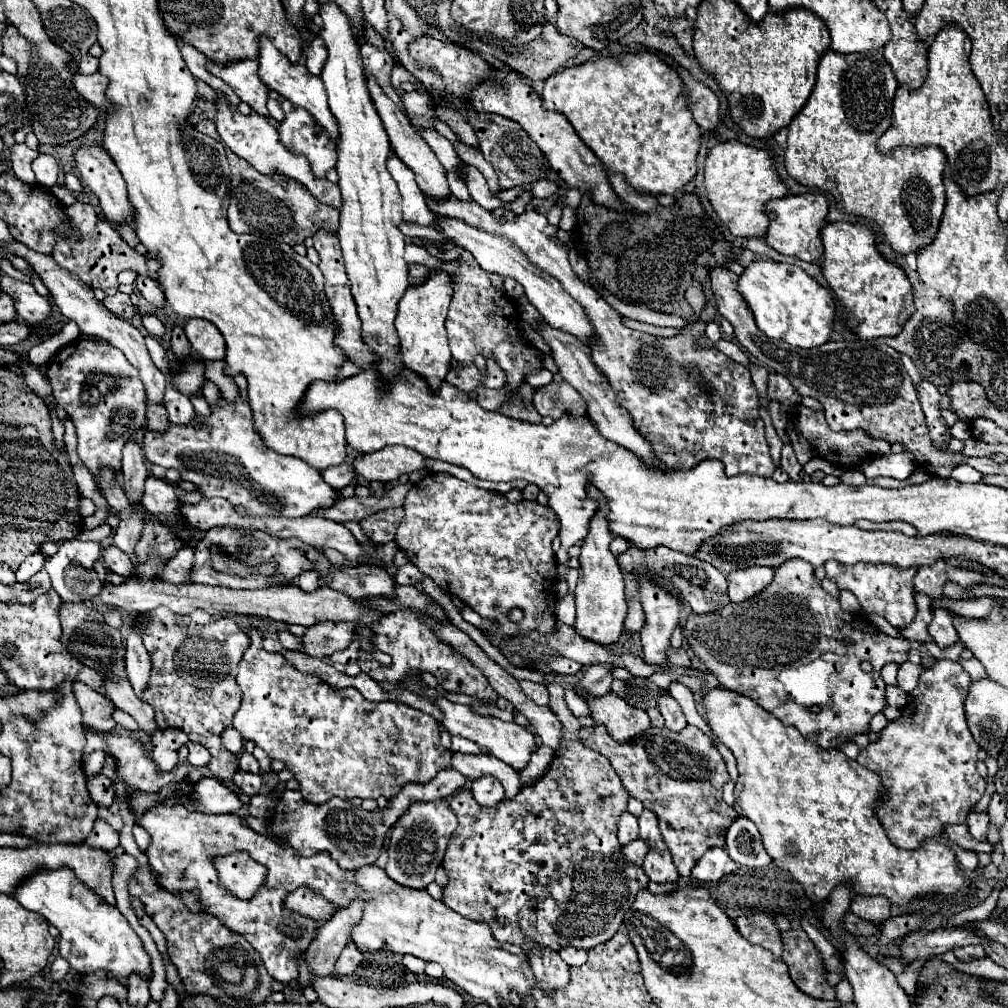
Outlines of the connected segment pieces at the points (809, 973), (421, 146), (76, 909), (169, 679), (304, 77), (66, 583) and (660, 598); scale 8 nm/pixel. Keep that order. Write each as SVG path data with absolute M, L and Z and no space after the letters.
M783 931L783 959L789 967L793 983L815 999L833 999L835 991L827 985L825 967L821 965L819 951L805 931Z
M369 77L367 81L369 81L371 99L373 99L373 103L375 103L377 111L379 111L379 117L381 117L381 121L383 121L383 125L385 125L385 131L387 131L387 135L389 135L389 141L391 141L393 151L399 155L399 159L401 159L409 169L415 171L415 179L417 179L419 187L423 189L423 193L425 193L429 199L433 199L433 201L437 201L437 203L439 203L439 201L449 201L449 199L451 199L451 189L449 189L449 183L447 183L447 173L445 173L443 165L439 163L439 159L435 157L435 153L431 151L431 147L411 129L407 115L403 115L401 109L383 93L383 89L375 83L375 79Z
M59 867L31 873L27 881L15 889L15 899L59 929L59 953L73 969L81 973L95 973L101 969L113 977L129 977L131 973L151 975L149 955L127 919L117 907L83 885L73 869Z
M167 607L139 613L131 625L135 629L139 629L139 633L143 637L143 645L147 647L151 661L153 661L151 679L149 679L147 691L143 695L143 701L147 701L155 709L159 729L167 729L167 727L183 729L191 741L199 741L211 753L211 761L207 765L209 773L221 781L231 779L233 773L237 771L237 755L223 749L221 733L227 727L231 727L231 719L241 705L241 693L239 693L239 685L235 681L235 675L237 675L239 657L243 655L243 651L251 643L249 635L229 617L215 619L209 625L197 625L191 621L189 615L185 615L185 617L175 615Z
M259 37L259 77L261 81L277 91L279 95L287 97L293 105L299 105L303 109L307 109L309 113L313 113L313 119L327 131L327 135L331 139L335 139L335 133L339 133L339 127L335 125L335 117L331 117L329 105L327 105L327 95L323 93L323 81L319 81L319 77L311 75L307 71L307 67L303 63L291 63L283 53L279 53L273 43L267 37Z
M79 539L63 541L59 547L59 553L45 559L43 569L51 575L53 589L59 591L59 597L65 603L91 603L93 597L97 597L99 591L103 589L103 581L99 579L97 571L93 569L93 563L99 557L101 557L101 545L99 543L85 543Z
M639 579L639 593L647 615L645 627L641 629L643 659L647 665L665 671L669 665L667 649L671 647L671 633L679 625L679 601L647 579Z

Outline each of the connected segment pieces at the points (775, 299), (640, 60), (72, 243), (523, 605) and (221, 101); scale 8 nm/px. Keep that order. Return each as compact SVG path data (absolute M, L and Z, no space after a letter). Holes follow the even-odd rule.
M753 261L739 275L737 291L753 311L757 327L769 339L781 339L803 349L819 347L829 341L835 303L829 291L811 279L801 267L775 261Z
M635 53L635 57L617 57L615 61L589 61L589 63L583 63L583 65L563 69L563 71L551 75L545 81L541 99L543 99L543 109L557 111L557 113L565 115L567 121L577 131L577 135L585 141L587 147L591 147L591 151L601 159L601 163L611 173L621 173L625 177L625 181L637 191L643 191L643 193L649 193L649 195L673 195L679 189L683 189L697 173L695 157L697 157L697 151L699 151L699 145L701 145L699 125L695 125L695 121L691 117L691 111L687 109L687 101L683 101L683 85L679 85L679 77L675 77L675 73L671 73L671 69L667 69L667 63L659 57L655 57L653 53Z
M73 203L73 205L69 205L69 207L65 207L63 209L65 213L67 213L67 217L71 219L71 225L73 225L73 229L75 231L79 231L81 235L75 239L75 237L57 237L57 241L55 241L55 247L53 247L53 253L51 253L51 257L57 261L57 265L61 265L63 269L67 269L67 271L71 271L71 273L75 273L85 285L89 285L91 289L101 289L101 291L105 291L107 295L115 295L117 293L117 275L121 273L121 271L125 271L125 269L131 269L131 271L137 271L137 273L147 273L147 275L151 275L149 271L147 271L147 265L145 265L145 261L147 261L147 255L139 255L139 253L135 253L135 249L131 249L121 237L119 237L119 233L109 225L109 221L103 221L103 219L99 219L99 215L95 213L95 209L91 207L91 205L87 205L87 203Z
M427 473L411 487L403 509L405 517L397 529L395 543L407 553L409 561L445 593L457 595L481 617L497 621L499 629L485 631L485 635L513 665L529 665L541 673L549 671L543 659L559 653L539 649L537 645L515 649L503 643L501 637L531 629L549 633L555 627L557 561L551 541L559 533L559 521L553 511L525 499L509 503L497 491L475 487L447 473ZM515 607L525 615L519 623L509 619L509 611Z
M215 91L215 125L217 125L217 133L221 135L223 143L237 153L239 157L247 159L255 169L259 169L259 173L281 173L289 179L295 179L299 183L303 183L307 187L307 191L321 203L331 205L335 209L339 209L341 201L339 201L339 187L331 181L323 179L315 179L311 173L311 167L307 163L307 159L303 155L293 155L291 151L287 151L283 147L283 143L277 137L277 129L273 127L273 123L267 117L261 117L259 113L251 111L249 115L243 115L237 109L229 109L229 101L223 93Z

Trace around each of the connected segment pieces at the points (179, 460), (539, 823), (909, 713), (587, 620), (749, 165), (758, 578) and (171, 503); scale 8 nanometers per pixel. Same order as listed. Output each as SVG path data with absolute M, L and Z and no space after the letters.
M237 397L235 405L229 405L225 401L219 403L219 407L211 407L211 417L207 421L195 417L195 421L189 427L179 427L179 425L169 425L167 433L153 433L145 431L145 441L143 441L143 453L145 457L161 467L173 467L179 469L183 481L191 481L197 485L197 489L205 497L225 497L233 505L243 505L247 509L247 515L271 515L271 517L305 517L309 515L311 509L317 507L327 507L333 505L337 497L335 489L331 489L327 483L323 483L321 473L307 465L305 461L297 457L287 457L279 455L263 445L259 441L259 435L253 429L251 421L251 407L245 403L241 397Z
M551 681L547 689L551 695L549 707L563 721L567 749L551 761L543 777L533 785L521 787L513 799L503 799L495 809L481 807L469 789L459 789L451 795L449 807L457 815L459 827L451 835L441 863L449 877L441 901L467 919L489 923L497 941L519 945L525 951L525 937L555 951L573 943L585 943L593 949L615 935L625 911L633 905L637 891L647 887L649 877L619 853L615 825L619 813L627 809L627 789L607 757L585 747L579 739L581 725L563 705L563 687Z
M939 659L933 661L931 667L923 667L919 685L909 693L909 701L905 707L901 707L899 719L889 721L879 733L879 739L859 751L857 763L873 769L881 777L881 785L887 791L881 793L875 805L875 815L883 823L889 839L901 849L919 849L925 839L937 839L947 823L965 823L969 809L985 793L985 779L977 775L975 769L979 745L965 723L963 711L969 683L971 677L957 661Z
M593 485L587 487L587 495L599 503L599 509L595 517L591 519L589 535L583 539L583 545L581 545L579 579L577 579L577 589L575 589L575 603L577 603L575 629L579 629L583 637L599 645L611 645L621 635L623 621L627 615L627 601L623 593L625 583L623 583L623 573L619 569L617 557L609 549L609 543L613 541L613 533L609 531L609 521L607 521L607 499Z
M725 141L709 149L703 171L707 199L729 233L735 237L763 237L769 227L763 211L765 203L787 195L787 187L777 177L769 155L763 149L755 149L739 141Z
M749 567L749 569L735 569L727 577L729 581L729 599L731 603L741 603L763 591L773 581L775 569L771 567Z
M149 477L141 497L141 505L149 513L159 513L159 517L165 515L171 517L171 513L175 513L175 505L179 505L179 497L175 495L175 485L165 479Z

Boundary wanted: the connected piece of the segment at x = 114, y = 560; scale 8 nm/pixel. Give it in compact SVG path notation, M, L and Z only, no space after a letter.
M109 545L109 547L103 551L103 563L105 563L105 567L107 567L109 571L113 571L113 573L119 573L119 575L131 573L131 561L129 561L129 557L127 557L121 549L117 549L117 547L113 547L113 545Z

